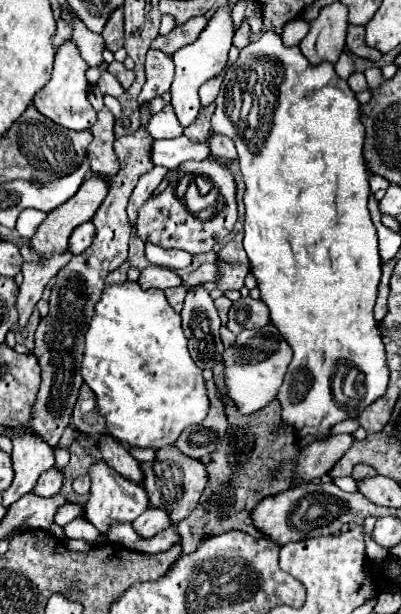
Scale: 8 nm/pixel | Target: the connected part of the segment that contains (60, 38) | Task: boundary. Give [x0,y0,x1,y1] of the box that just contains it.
[54,19,72,47]

